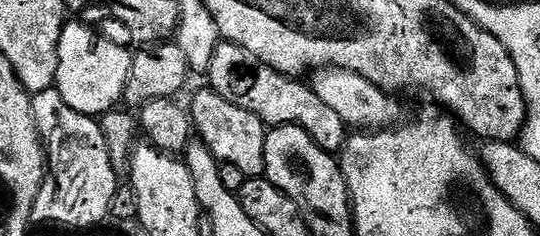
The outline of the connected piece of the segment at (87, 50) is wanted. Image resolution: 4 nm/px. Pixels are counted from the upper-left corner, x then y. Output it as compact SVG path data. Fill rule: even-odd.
M67 23L63 25L60 35L56 88L68 107L97 118L103 113L111 112L117 106L114 104L123 100L133 62L131 50L93 33L86 25Z

